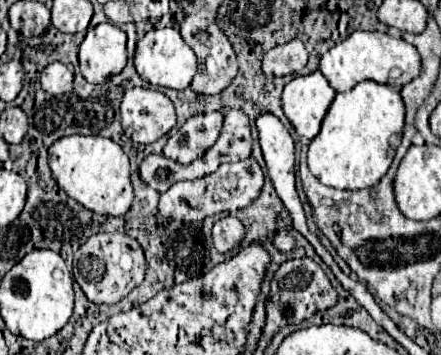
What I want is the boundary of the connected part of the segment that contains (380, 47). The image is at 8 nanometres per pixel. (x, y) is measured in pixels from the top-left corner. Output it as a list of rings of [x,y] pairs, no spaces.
[[[355,31],[345,41],[331,47],[319,65],[321,73],[327,77],[335,91],[349,91],[359,81],[371,79],[377,83],[387,83],[391,87],[401,89],[411,79],[415,79],[421,71],[419,51],[403,39],[395,39],[383,31]]]

